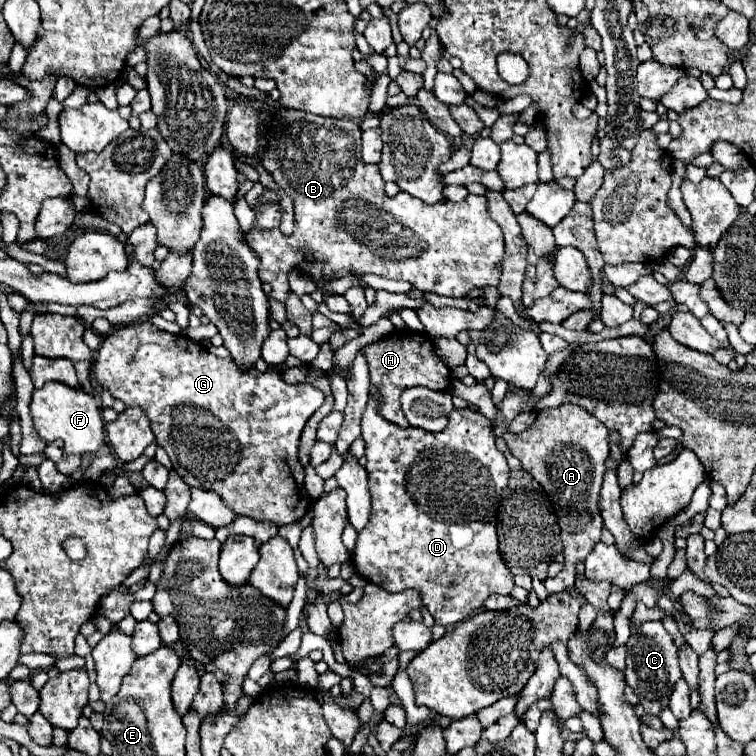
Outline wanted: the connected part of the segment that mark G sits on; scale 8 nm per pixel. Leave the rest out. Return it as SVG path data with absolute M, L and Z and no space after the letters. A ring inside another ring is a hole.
M143 321L129 323L127 327L117 327L111 333L107 333L103 343L101 343L101 347L99 347L99 351L97 351L93 373L95 373L95 379L99 381L99 385L103 389L107 389L113 395L113 399L123 401L127 407L141 407L147 413L147 419L151 423L151 429L153 429L157 445L167 451L167 455L171 457L173 469L177 471L177 475L189 487L201 487L201 489L217 491L221 495L221 499L225 501L225 505L229 509L233 509L237 515L247 515L247 517L253 517L253 519L267 519L267 521L273 521L279 527L295 523L295 521L299 521L307 513L311 497L303 489L303 477L305 475L303 475L303 465L297 459L297 449L299 449L299 437L301 437L301 431L303 431L307 419L325 401L323 391L319 391L317 387L313 387L309 383L289 385L289 383L285 383L281 379L281 375L275 369L269 369L267 373L259 373L255 367L251 367L251 371L239 371L239 367L235 365L235 361L231 357L219 359L219 357L211 355L205 347L201 347L197 341L193 341L189 337L183 337L183 335L171 335L167 331L161 331L155 325L151 325L149 321L145 321L145 323Z

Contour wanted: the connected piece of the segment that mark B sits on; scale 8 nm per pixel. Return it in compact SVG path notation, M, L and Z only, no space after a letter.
M279 109L277 115L273 117L273 127L267 133L267 149L261 157L263 167L271 173L271 177L275 179L277 185L291 185L285 187L285 193L293 199L295 203L295 233L291 237L285 237L279 229L273 231L259 231L253 229L251 233L245 235L247 245L257 253L259 257L259 277L263 283L269 283L273 287L271 297L277 301L285 301L287 295L291 293L289 283L287 283L287 273L291 269L301 269L307 275L311 275L313 279L319 281L331 281L331 279L339 279L345 275L363 275L363 273L373 273L385 279L395 279L395 281L407 281L411 283L415 289L419 291L431 291L437 295L445 295L445 297L463 297L467 295L471 289L483 289L483 287L497 287L499 285L499 275L501 275L501 259L503 259L503 233L499 229L497 223L493 223L493 219L487 215L487 199L485 195L467 195L461 203L435 203L435 205L427 205L421 199L415 199L407 193L397 193L395 197L387 197L385 195L385 181L379 175L377 165L365 165L361 161L361 129L355 121L351 119L327 119L321 115L311 115L305 111L297 111L297 109Z

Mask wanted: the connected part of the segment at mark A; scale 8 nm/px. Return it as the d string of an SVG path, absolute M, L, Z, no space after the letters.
M561 405L555 409L539 411L533 427L529 427L523 433L505 433L503 439L507 441L511 453L523 463L523 469L527 473L531 473L533 479L539 481L539 485L545 489L545 493L553 501L557 521L561 527L565 569L557 577L545 579L543 585L547 589L547 595L551 595L555 591L557 593L565 591L575 583L575 563L583 561L593 551L593 547L599 543L599 537L601 537L603 519L597 511L597 499L599 499L599 491L601 491L601 483L603 483L603 475L605 475L605 459L609 457L609 431L601 421L597 421L585 409L581 409L577 405Z

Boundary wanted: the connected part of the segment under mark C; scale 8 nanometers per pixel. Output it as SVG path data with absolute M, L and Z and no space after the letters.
M647 621L639 627L631 625L631 637L625 643L625 647L627 647L625 681L639 695L639 701L641 701L645 713L657 715L669 703L673 685L681 677L681 669L679 669L679 661L677 661L677 647L675 647L671 635L665 631L661 621Z

